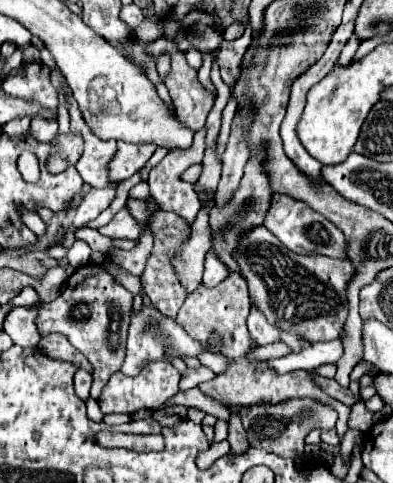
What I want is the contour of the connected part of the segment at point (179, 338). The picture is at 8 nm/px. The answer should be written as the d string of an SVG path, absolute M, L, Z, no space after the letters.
M152 304L142 306L138 312L132 310L132 320L130 320L130 330L128 330L128 350L126 350L126 360L122 364L122 374L126 376L136 376L148 362L164 360L172 362L172 358L182 358L182 356L198 356L206 352L208 346L200 346L196 338L192 338L174 318L164 318L160 310L156 310Z

